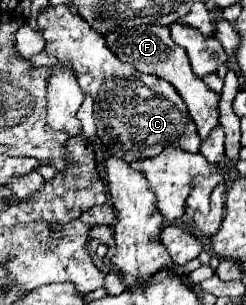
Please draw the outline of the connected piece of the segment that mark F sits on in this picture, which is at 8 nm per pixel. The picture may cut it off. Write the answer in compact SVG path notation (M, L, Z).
M139 25L139 27L113 29L111 33L107 33L107 45L121 61L135 65L135 69L139 69L141 73L159 75L171 83L177 89L177 93L181 93L197 129L199 129L201 139L207 139L209 133L219 125L219 99L221 99L219 93L213 93L211 89L207 89L207 85L203 85L203 81L193 73L187 53L179 45L173 43L173 39L169 35L169 27Z

